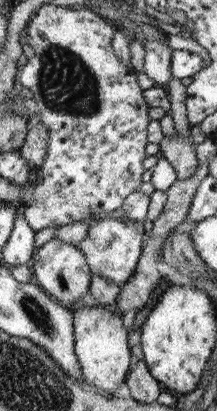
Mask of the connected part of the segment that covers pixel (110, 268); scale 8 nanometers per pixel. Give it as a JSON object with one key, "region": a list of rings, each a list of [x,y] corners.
{"region":[[[113,218],[90,219],[87,236],[75,246],[85,255],[90,274],[101,275],[121,286],[132,274],[144,245],[141,222],[123,222]]]}

